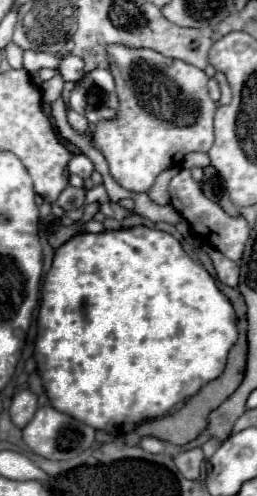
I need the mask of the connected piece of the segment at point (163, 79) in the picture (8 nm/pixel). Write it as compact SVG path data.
M106 46L110 72L114 74L118 90L118 114L112 120L100 122L93 136L94 146L102 150L110 164L112 178L126 190L146 192L154 184L156 176L166 170L182 164L182 158L188 152L208 152L214 142L214 112L216 102L208 96L208 76L204 70L174 58L166 58L156 50L130 50L128 46Z

